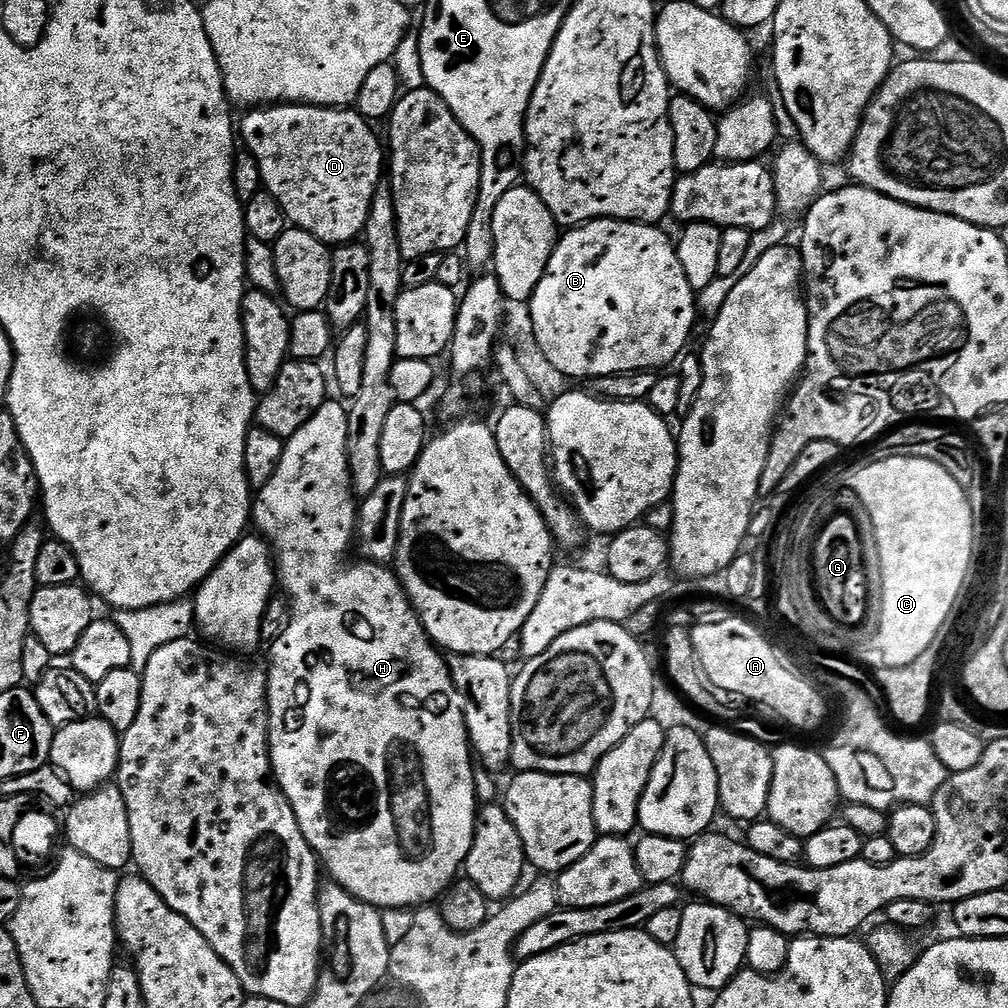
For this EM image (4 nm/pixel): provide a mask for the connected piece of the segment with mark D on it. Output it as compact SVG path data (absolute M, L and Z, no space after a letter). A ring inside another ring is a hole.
M273 104L271 106L257 106L243 113L244 121L239 121L238 136L242 141L243 147L258 162L258 170L263 187L266 191L277 200L282 206L285 217L295 227L306 230L310 234L314 234L314 238L318 238L326 245L339 246L342 244L351 244L363 233L368 215L370 214L370 206L377 188L381 187L382 180L380 175L386 172L386 152L382 147L382 140L372 133L373 125L365 120L359 112L349 110L348 108L320 108L317 104Z

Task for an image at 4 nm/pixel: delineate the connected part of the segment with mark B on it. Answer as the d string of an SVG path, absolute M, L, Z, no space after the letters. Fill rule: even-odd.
M589 220L586 224L569 227L565 232L568 233L565 236L563 233L557 239L556 248L552 251L550 262L542 274L542 282L538 282L532 299L528 301L530 314L533 316L532 333L536 336L538 346L549 359L551 366L557 367L567 378L574 376L595 378L614 376L617 372L660 370L663 364L670 363L672 359L675 361L685 351L683 348L688 344L688 335L696 324L696 300L698 300L690 282L686 282L686 270L682 270L682 262L678 262L675 243L671 239L668 241L667 234L660 229L660 226L637 224L635 220Z

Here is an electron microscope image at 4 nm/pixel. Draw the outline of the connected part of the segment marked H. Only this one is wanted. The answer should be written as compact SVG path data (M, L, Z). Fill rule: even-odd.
M325 399L324 405L318 409L310 418L310 422L306 422L306 426L302 426L302 430L298 430L293 436L287 437L284 445L284 453L278 462L278 468L274 470L274 474L270 478L270 482L266 482L266 486L262 486L255 493L254 503L252 505L251 523L254 525L255 531L268 541L268 546L272 550L272 559L276 565L276 579L278 581L279 591L286 597L287 603L290 605L288 613L288 624L282 630L282 634L276 640L271 641L270 648L272 653L268 656L268 664L266 663L266 675L268 678L268 758L272 763L272 774L274 783L280 792L290 802L290 806L294 810L294 818L298 822L298 826L302 830L302 834L306 838L306 842L311 846L312 851L316 853L319 863L322 865L323 871L330 875L331 883L341 884L354 898L358 898L362 902L366 902L370 906L381 910L387 908L408 908L407 910L415 910L421 906L431 905L433 902L439 901L444 893L452 887L454 881L461 875L464 859L470 854L470 846L474 842L474 830L476 829L476 813L478 811L478 801L474 794L474 782L477 773L472 772L472 764L474 768L474 756L470 751L468 743L468 731L464 725L464 709L462 707L462 698L456 693L456 688L452 685L452 676L448 672L447 659L438 651L435 644L428 638L428 633L424 631L420 618L412 608L408 595L404 593L403 586L400 585L400 577L396 575L391 567L374 564L371 562L359 562L360 564L348 564L348 548L353 547L356 529L358 527L358 500L352 491L352 479L348 473L348 410L347 407L339 399Z

